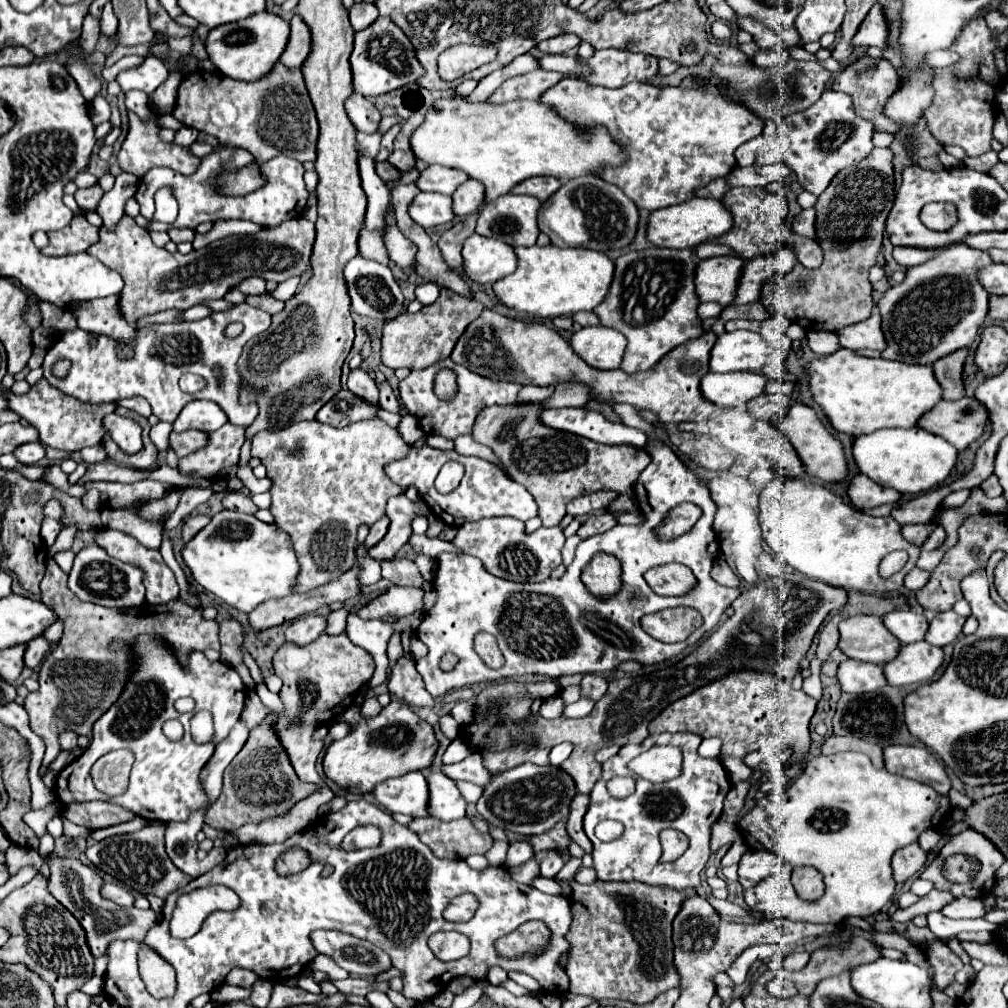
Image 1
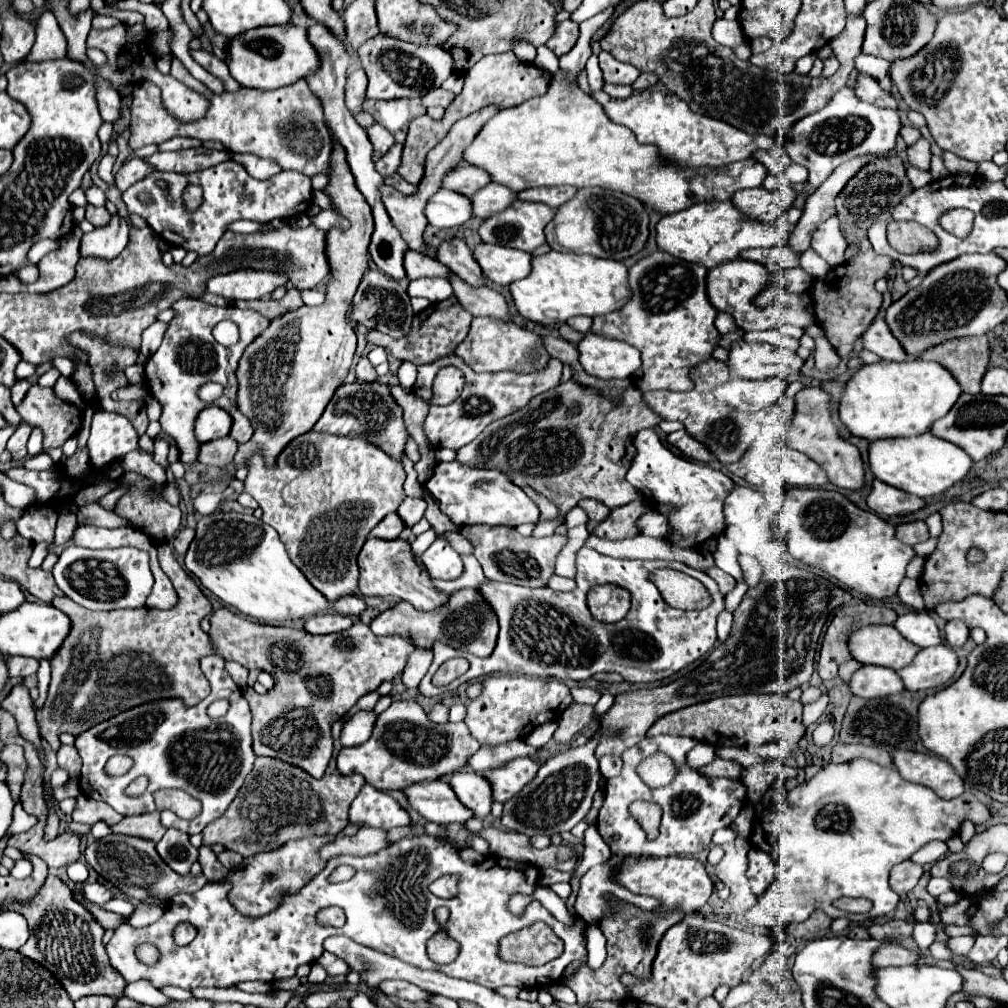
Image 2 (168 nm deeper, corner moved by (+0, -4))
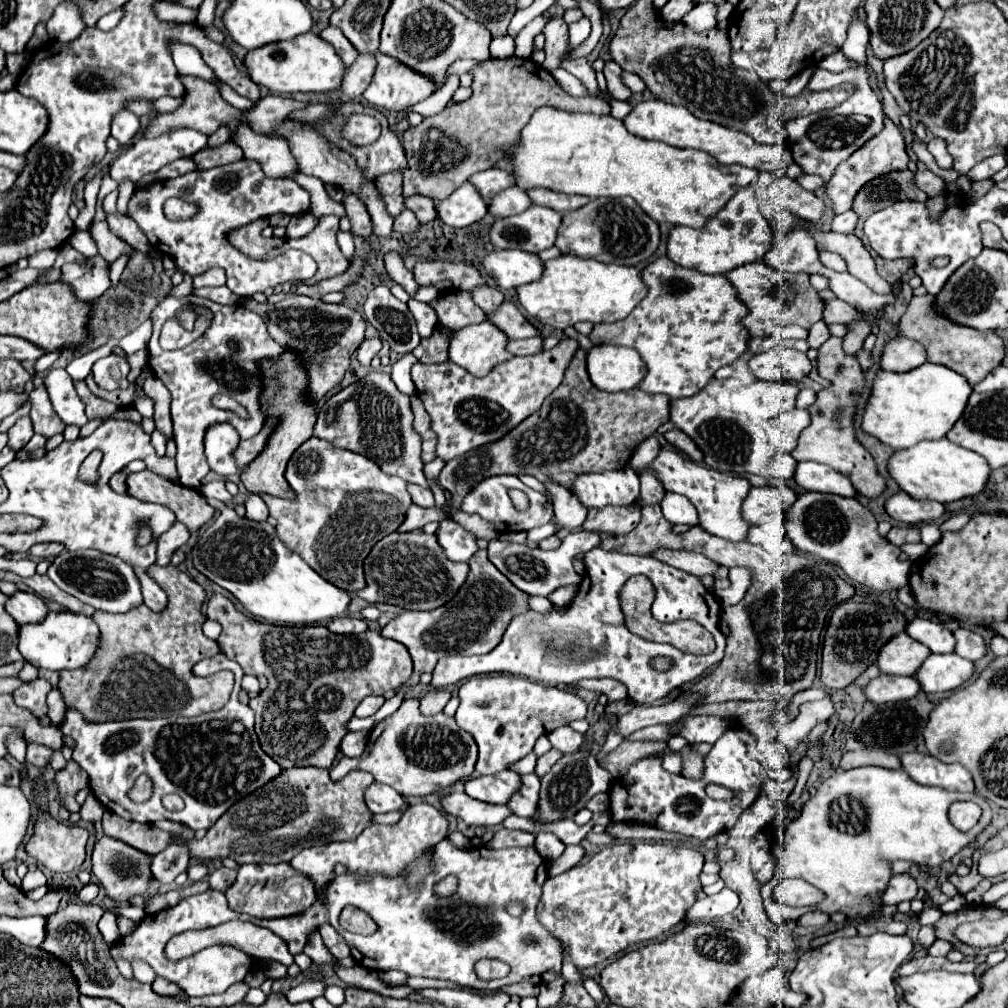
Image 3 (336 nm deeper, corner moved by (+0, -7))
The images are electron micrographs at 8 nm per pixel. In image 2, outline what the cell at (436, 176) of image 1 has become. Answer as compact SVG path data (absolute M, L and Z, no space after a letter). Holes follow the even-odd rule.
M457 165L455 169L451 169L451 173L447 173L447 177L443 177L441 187L461 193L465 197L471 197L477 189L485 187L489 181L491 177L487 171L471 165Z

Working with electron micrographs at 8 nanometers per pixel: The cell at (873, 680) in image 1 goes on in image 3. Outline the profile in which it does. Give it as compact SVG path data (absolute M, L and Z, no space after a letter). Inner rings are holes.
M881 674L879 678L871 680L865 688L867 700L875 704L897 703L901 700L909 700L919 692L917 678L907 676L887 676Z

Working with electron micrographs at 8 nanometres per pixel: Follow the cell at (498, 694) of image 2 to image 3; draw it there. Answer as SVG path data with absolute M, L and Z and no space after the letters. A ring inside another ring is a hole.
M511 674L472 676L461 684L459 698L461 704L455 720L479 746L475 764L477 774L493 774L509 768L513 762L533 752L533 746L541 736L551 734L555 728L569 726L573 720L585 718L587 712L587 704L579 696Z

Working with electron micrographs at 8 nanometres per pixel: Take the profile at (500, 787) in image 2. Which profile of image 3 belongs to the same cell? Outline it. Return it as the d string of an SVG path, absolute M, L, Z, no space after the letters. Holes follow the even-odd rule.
M525 774L521 776L521 790L511 798L507 804L517 816L535 816L539 806L539 776L537 774Z

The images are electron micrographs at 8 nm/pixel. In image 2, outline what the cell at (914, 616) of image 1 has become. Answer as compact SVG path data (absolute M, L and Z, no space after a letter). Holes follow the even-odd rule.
M925 609L901 615L895 621L895 629L899 629L899 633L907 641L911 641L919 647L931 647L931 645L943 643L939 627L935 625L935 621L931 619L931 615Z

